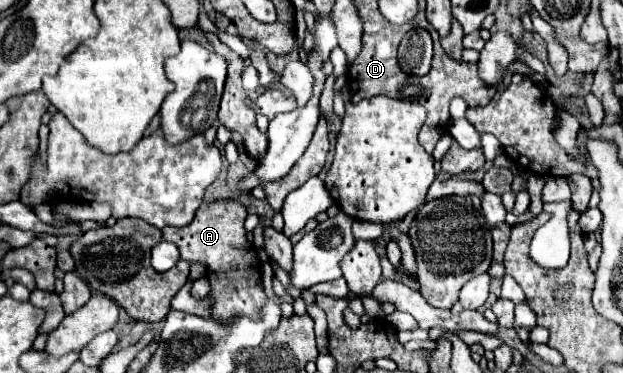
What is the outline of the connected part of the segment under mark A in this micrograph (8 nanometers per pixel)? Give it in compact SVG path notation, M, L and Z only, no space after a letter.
M219 199L213 203L201 203L201 207L195 213L195 219L185 225L185 227L165 227L163 229L163 239L171 241L179 247L181 259L185 261L201 261L207 267L207 277L211 281L211 297L215 301L213 305L213 319L217 321L229 321L237 315L247 315L251 319L259 317L261 305L265 303L265 291L263 291L263 281L261 281L261 263L259 257L255 253L255 249L251 249L249 241L247 241L247 231L243 227L243 221L247 217L247 207L239 201L233 199Z

